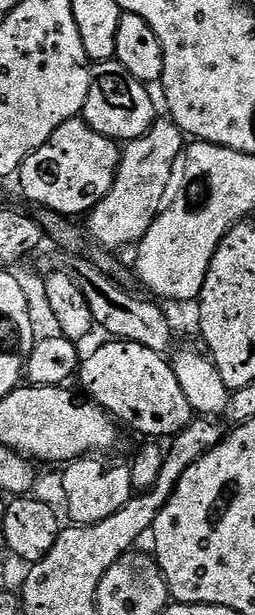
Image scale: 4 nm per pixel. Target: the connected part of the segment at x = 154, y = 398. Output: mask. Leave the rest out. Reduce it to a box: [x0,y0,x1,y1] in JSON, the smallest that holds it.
[76,339,195,439]

